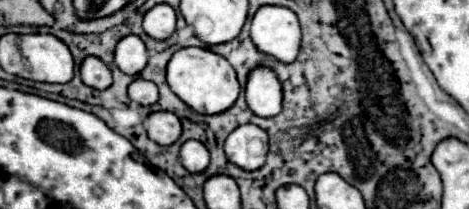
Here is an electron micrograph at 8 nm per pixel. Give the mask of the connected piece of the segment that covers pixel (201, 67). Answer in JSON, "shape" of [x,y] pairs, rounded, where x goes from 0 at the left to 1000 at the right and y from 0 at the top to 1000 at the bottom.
{"shape":[[[441,230],[377,239],[356,306],[356,402],[407,526],[424,545],[446,545],[446,555],[488,526],[501,498],[514,431],[493,306],[475,268]]]}

